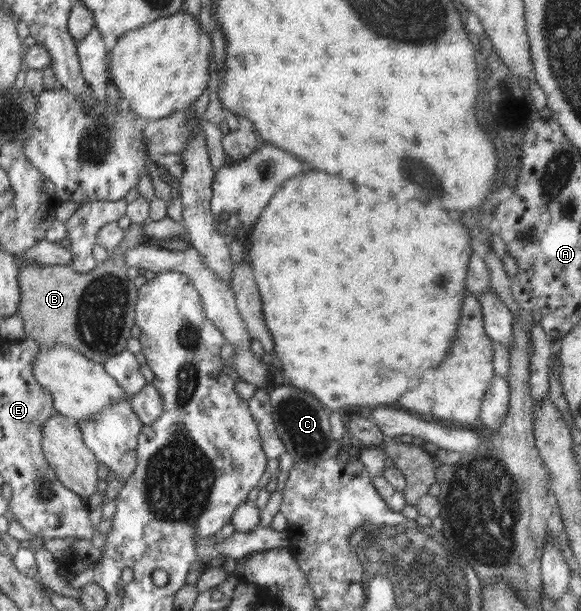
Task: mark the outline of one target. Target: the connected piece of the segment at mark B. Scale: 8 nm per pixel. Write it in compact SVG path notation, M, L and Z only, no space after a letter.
M129 225L124 230L123 241L110 251L113 255L85 274L67 265L25 263L18 267L18 314L27 337L45 348L68 346L101 364L125 351L135 324L138 288L134 280L127 277L124 254L140 244L142 228L144 225Z

